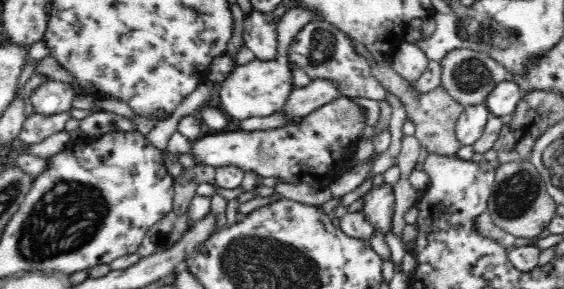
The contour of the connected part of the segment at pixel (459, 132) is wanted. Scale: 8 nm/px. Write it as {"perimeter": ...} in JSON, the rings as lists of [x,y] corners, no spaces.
{"perimeter":[[[485,103],[464,108],[455,126],[455,134],[461,146],[472,145],[483,136],[490,116]]]}

